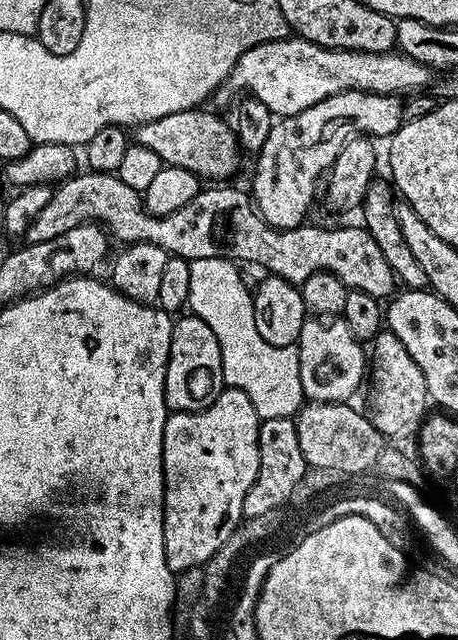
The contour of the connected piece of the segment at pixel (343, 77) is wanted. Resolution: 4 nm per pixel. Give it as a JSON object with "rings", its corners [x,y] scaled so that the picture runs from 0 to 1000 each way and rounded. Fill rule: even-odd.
{"rings":[[[629,55],[614,64],[581,64],[526,86],[504,108],[500,133],[513,139],[541,139],[555,156],[579,161],[603,184],[648,180],[666,173],[666,167],[683,167],[683,161],[701,161],[718,148],[736,148],[753,142],[797,142],[799,145],[860,145],[897,148],[943,131],[945,114],[932,103],[910,98],[910,92],[893,92],[880,83],[782,83],[769,77],[712,77],[692,67],[675,67],[664,58]]]}

